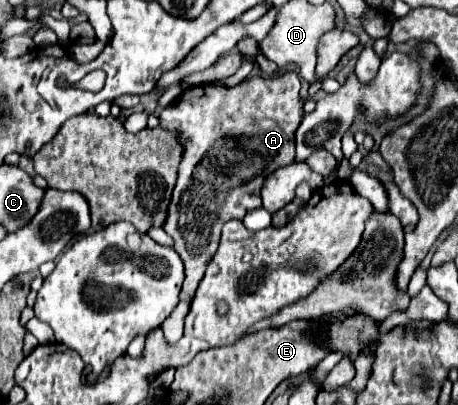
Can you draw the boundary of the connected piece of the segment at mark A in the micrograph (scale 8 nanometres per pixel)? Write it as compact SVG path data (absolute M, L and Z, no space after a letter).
M288 72L274 78L252 76L234 88L200 84L188 92L182 92L168 108L160 112L160 128L180 132L180 144L184 148L178 168L178 182L168 206L168 220L164 222L164 230L174 238L174 250L180 254L186 268L186 280L180 292L182 302L190 304L192 296L196 294L196 288L204 278L212 256L216 254L220 244L220 230L226 220L244 218L248 210L258 208L260 188L266 176L294 162L294 130L302 120L302 104L304 100L300 98L300 78L294 72Z

